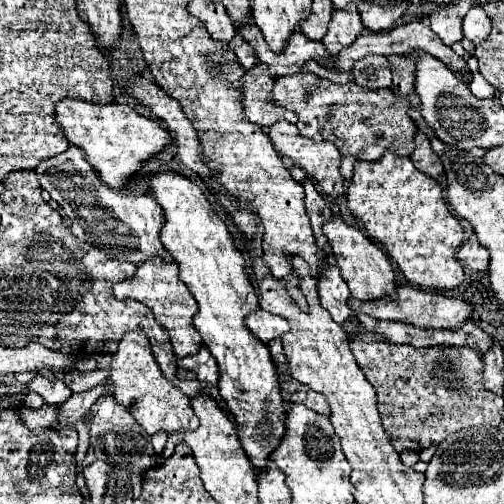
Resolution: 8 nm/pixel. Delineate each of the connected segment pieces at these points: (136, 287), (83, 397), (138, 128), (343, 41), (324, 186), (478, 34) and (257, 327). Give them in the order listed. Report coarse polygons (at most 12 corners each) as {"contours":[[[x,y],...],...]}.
{"contours":[[[150,257],[114,297],[134,299],[168,331],[176,357],[202,339],[192,325],[196,299],[176,263]],[[98,385],[74,393],[58,407],[58,427],[78,431],[78,463],[90,447],[84,415],[92,403],[112,391]],[[56,105],[102,181],[128,189],[170,145],[128,105]],[[334,11],[322,43],[332,57],[364,31],[358,11]],[[288,121],[270,127],[274,149],[332,197],[344,195],[340,153]],[[480,5],[464,17],[464,37],[474,45],[490,35],[490,19]],[[264,311],[250,313],[246,327],[262,343],[290,329],[286,319]]]}

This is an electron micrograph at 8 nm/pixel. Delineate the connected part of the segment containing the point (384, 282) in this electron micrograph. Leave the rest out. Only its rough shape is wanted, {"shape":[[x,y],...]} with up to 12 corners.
{"shape":[[340,217],[324,225],[354,299],[396,295],[378,245]]}

